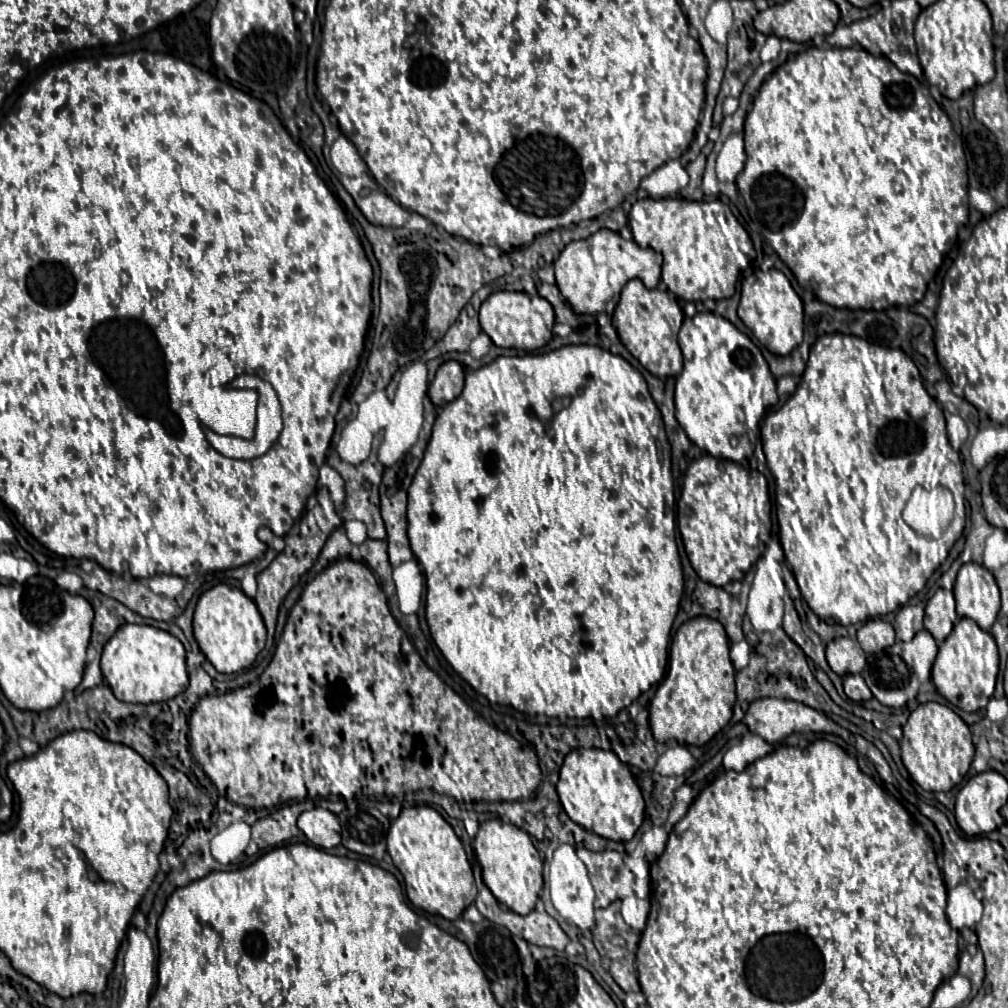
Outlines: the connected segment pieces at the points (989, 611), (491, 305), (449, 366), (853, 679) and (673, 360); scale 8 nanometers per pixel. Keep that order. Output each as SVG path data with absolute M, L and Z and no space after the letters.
M974 562L964 564L958 570L954 598L958 616L972 618L986 632L992 628L1000 610L1000 590L990 570Z
M492 292L482 302L480 326L500 348L538 350L552 338L554 312L544 298L530 298L526 292Z
M448 360L438 368L436 378L428 388L428 396L434 406L446 406L448 402L460 396L462 388L464 388L464 366L456 360Z
M850 674L843 679L843 688L846 696L854 702L865 702L872 698L864 678L860 674Z
M630 280L620 292L612 322L620 342L650 374L658 378L676 378L682 372L682 352L678 346L682 318L684 312L674 296L660 292L658 288L648 290L640 280Z

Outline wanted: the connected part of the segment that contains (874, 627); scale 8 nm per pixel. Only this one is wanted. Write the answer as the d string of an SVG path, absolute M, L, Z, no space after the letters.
M874 618L874 620L864 622L858 628L856 638L858 638L860 648L866 654L874 654L874 652L890 648L894 644L894 628L892 628L892 624L880 620L880 618Z

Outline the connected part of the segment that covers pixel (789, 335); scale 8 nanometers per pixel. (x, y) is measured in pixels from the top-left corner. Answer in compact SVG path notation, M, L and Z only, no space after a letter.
M754 270L750 274L742 280L738 316L772 354L790 354L802 342L802 300L780 270Z

